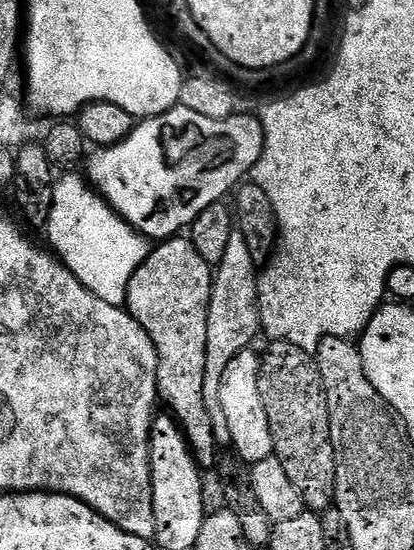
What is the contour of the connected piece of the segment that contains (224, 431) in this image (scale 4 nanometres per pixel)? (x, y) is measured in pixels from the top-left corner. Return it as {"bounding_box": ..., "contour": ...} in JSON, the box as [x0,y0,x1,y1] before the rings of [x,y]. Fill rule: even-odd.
{"bounding_box":[205,233,260,448],"contour":[[[233,233],[229,237],[225,255],[213,271],[209,317],[205,325],[205,409],[213,421],[215,442],[220,448],[231,447],[229,421],[225,421],[225,413],[221,409],[221,377],[225,377],[229,361],[233,361],[237,353],[248,350],[254,344],[251,342],[257,337],[260,338],[260,335],[257,261],[249,253],[245,237]]]}

